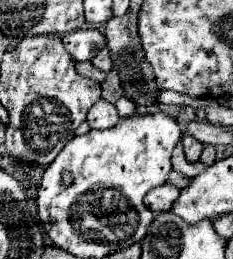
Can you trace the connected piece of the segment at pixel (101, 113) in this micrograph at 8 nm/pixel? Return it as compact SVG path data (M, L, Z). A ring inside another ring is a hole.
M99 100L87 114L87 122L91 128L111 128L119 122L119 114L117 114L117 108L115 104L111 102L105 102L105 100Z

